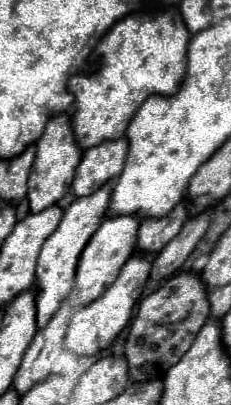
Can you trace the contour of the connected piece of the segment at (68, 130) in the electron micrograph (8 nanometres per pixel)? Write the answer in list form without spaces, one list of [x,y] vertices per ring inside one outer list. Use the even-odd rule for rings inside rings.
[[[60,113],[52,117],[46,125],[44,135],[36,141],[36,161],[32,165],[30,177],[28,177],[28,199],[30,199],[30,211],[38,213],[40,209],[46,209],[48,205],[54,205],[60,201],[72,187],[72,179],[76,173],[76,167],[82,159],[82,149],[76,143],[72,125],[70,125],[70,115]]]

